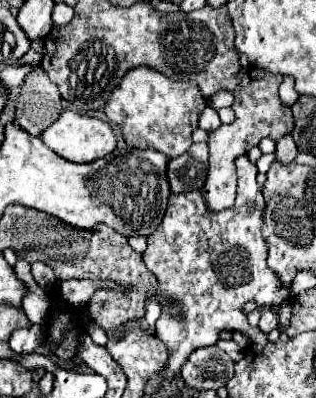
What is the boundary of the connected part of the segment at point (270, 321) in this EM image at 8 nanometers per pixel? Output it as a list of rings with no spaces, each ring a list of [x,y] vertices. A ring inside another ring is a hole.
[[[264,311],[262,313],[262,319],[260,319],[260,329],[268,335],[272,329],[278,327],[278,321],[276,321],[276,315],[272,311]]]

